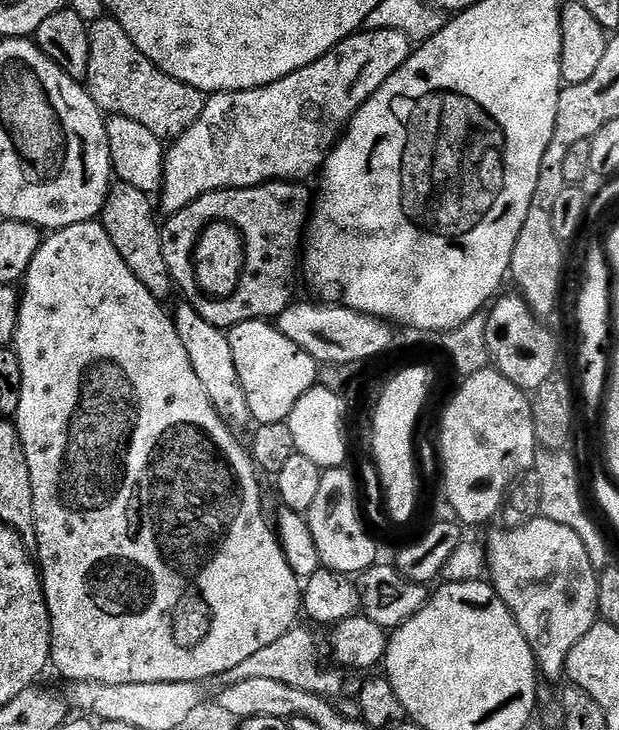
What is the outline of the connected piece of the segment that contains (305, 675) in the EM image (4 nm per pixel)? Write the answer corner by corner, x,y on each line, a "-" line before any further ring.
297,626
282,634
278,642
270,642
270,646
250,654
250,658
234,666
234,670
226,670
219,676
218,684
220,688
229,688
238,682
246,682
246,678
274,678
274,682
286,682
286,686
294,686
298,690
313,692
325,698
336,698
332,696
343,690
344,680
335,672
337,669
332,668
324,668
315,638
303,626

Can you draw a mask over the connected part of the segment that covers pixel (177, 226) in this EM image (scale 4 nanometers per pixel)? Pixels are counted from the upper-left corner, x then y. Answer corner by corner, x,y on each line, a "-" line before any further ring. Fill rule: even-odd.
271,180
269,184
249,188
214,190
210,194
202,194
202,198
190,202
190,206
163,221
160,228
162,254
165,255
175,287
191,286
185,290
183,299
191,302
194,310
198,310
198,314
202,314
202,318
206,318
206,322
215,328
227,330
251,320
271,321
297,299
296,276
298,280
302,272
302,241
314,207
313,193
308,193
300,184
303,183
-
220,221
232,224
240,232
245,249
252,251
253,248
256,253
253,256
251,253
250,262
245,263
244,272
232,296
227,299
205,298
193,287
196,284
193,256
201,234
212,223

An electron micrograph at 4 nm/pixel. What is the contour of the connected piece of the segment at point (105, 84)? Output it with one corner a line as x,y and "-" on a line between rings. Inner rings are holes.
101,18
90,24
90,62
86,87
94,102
105,113
125,116
138,126
146,126
161,142
171,142
181,136
198,118
204,109
205,93
186,86
170,74
166,74
126,34
115,18

